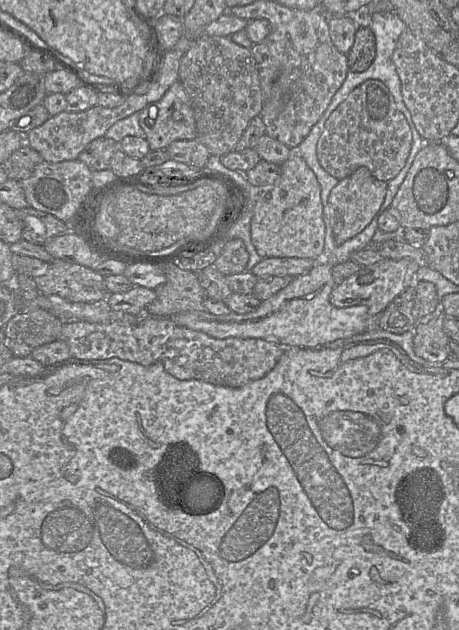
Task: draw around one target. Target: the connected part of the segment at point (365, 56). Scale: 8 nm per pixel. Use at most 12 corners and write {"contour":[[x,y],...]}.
{"contour":[[359,21],[349,69],[364,72],[376,56],[376,39],[367,21]]}

